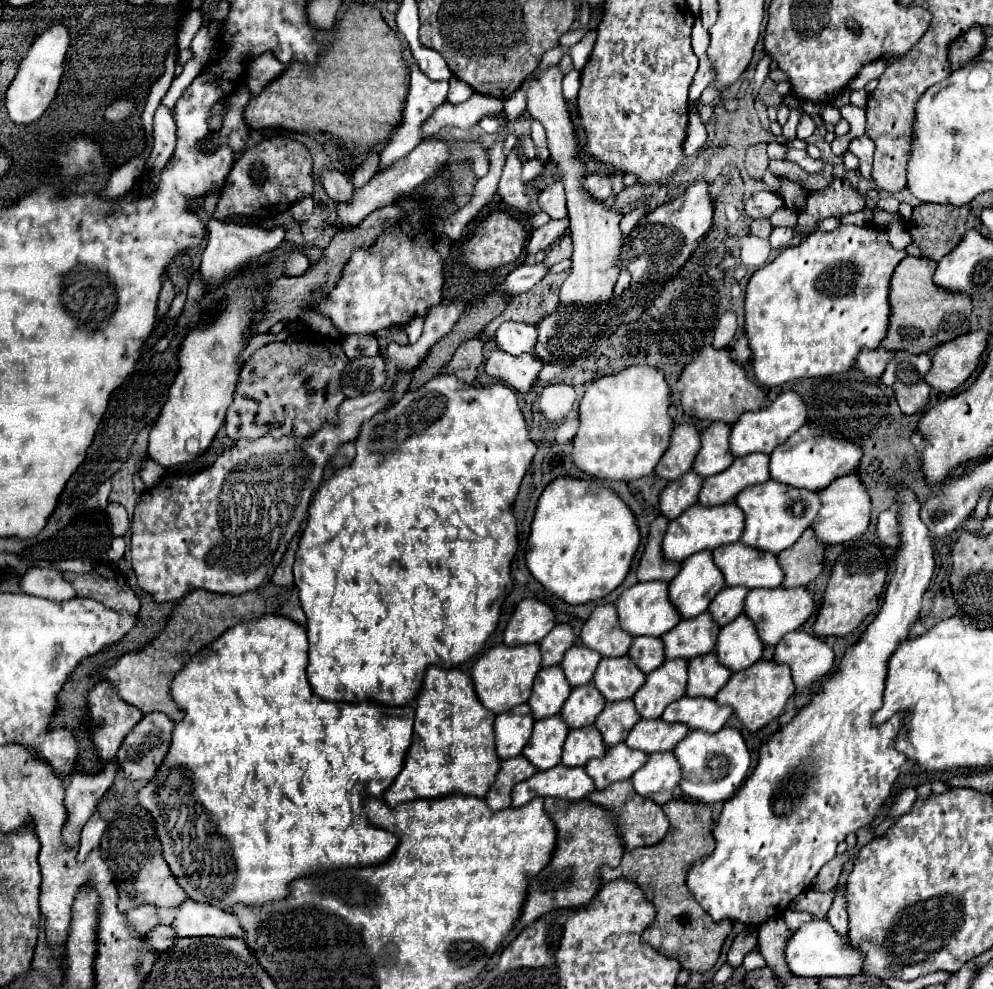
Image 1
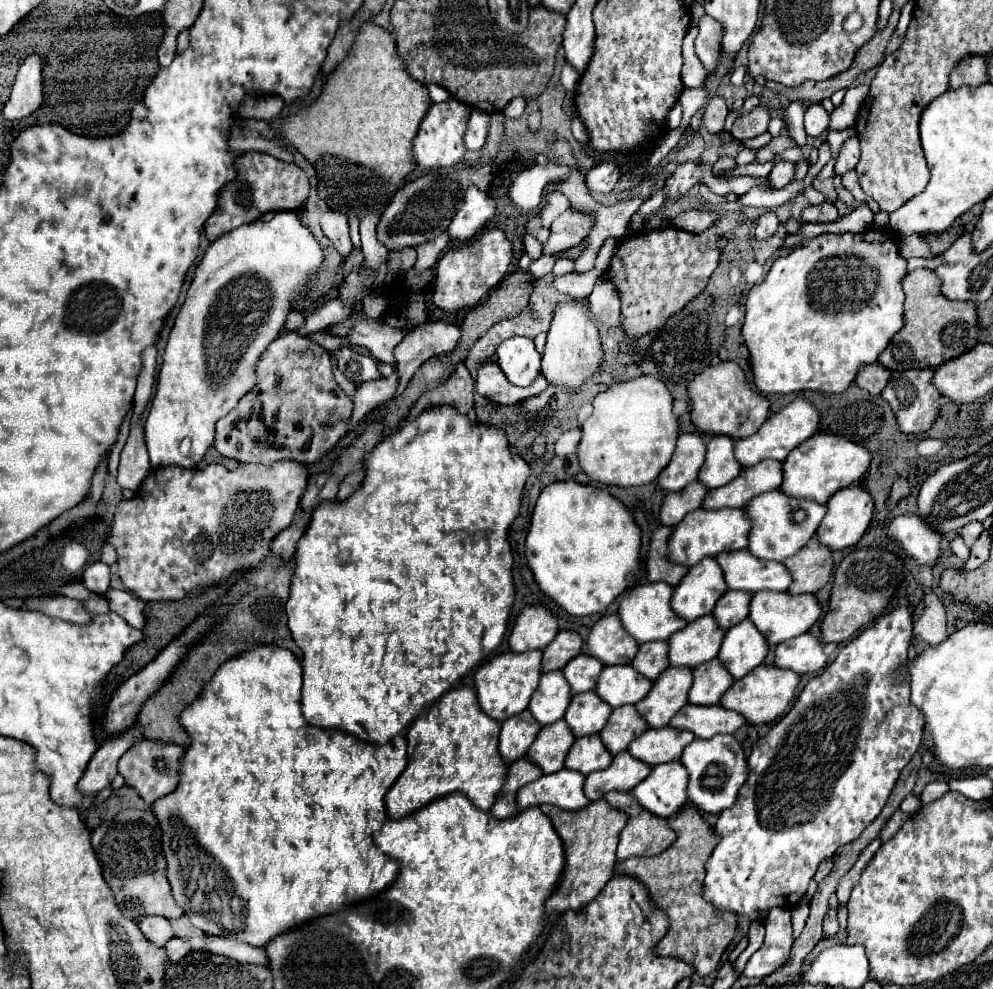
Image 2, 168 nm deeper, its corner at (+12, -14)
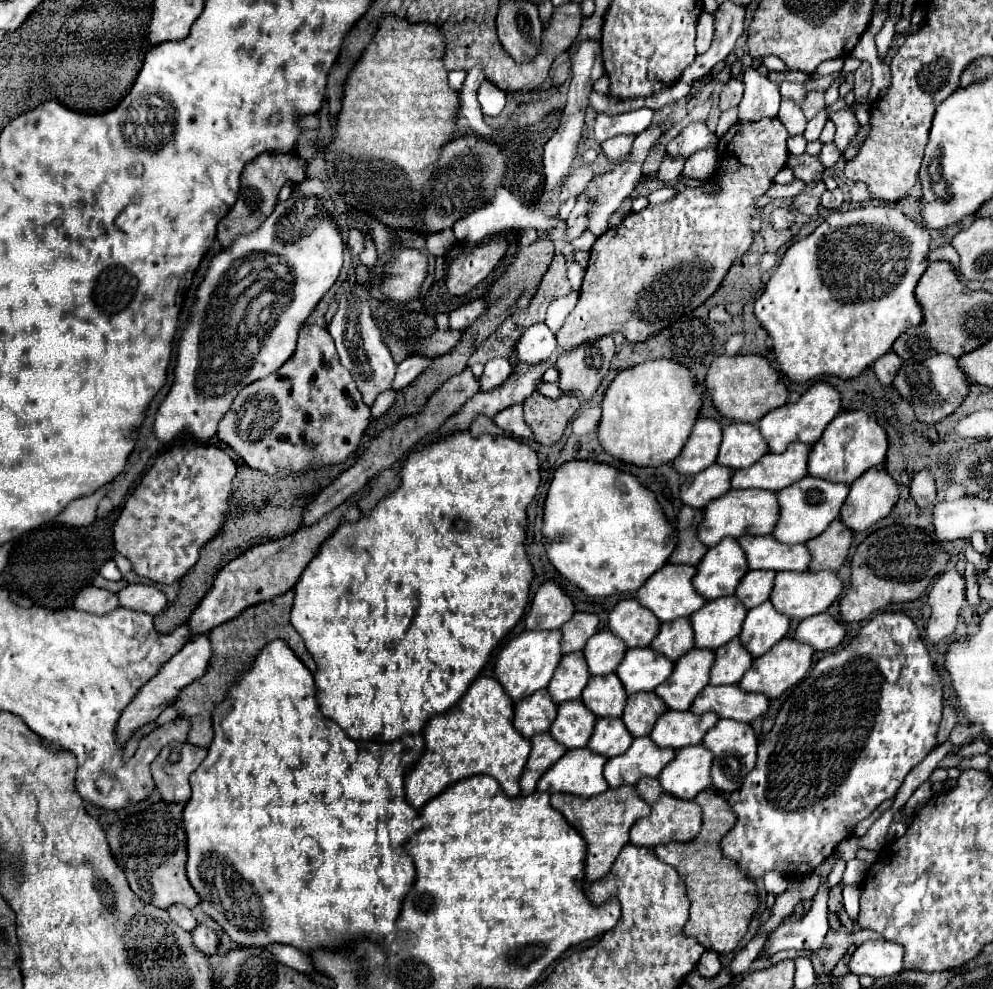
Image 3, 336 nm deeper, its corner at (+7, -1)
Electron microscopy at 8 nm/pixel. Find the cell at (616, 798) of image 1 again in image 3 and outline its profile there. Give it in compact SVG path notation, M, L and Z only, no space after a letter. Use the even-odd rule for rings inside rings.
M645 777L637 783L637 791L641 793L641 797L651 805L651 815L645 819L639 819L633 829L631 829L631 843L639 845L639 847L657 847L661 843L671 843L671 841L691 841L699 835L701 831L701 807L695 801L681 801L673 795L669 795L667 791L663 791L659 779L653 777Z

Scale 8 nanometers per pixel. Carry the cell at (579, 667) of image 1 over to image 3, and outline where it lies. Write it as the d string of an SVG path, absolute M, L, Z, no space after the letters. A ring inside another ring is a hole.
M609 631L595 633L583 649L587 665L589 665L589 673L591 675L613 673L617 669L619 661L625 657L625 651L627 651L627 645L617 635L609 633Z

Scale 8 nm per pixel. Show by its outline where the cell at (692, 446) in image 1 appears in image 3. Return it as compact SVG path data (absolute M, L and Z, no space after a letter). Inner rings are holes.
M697 419L689 441L673 461L681 475L695 475L715 463L721 445L721 427L715 419Z

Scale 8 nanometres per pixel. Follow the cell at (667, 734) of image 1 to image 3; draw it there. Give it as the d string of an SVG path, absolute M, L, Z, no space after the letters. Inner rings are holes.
M667 711L657 719L649 737L659 747L681 749L681 747L687 747L687 745L701 743L705 733L717 721L719 721L717 713L695 715L695 713L689 713L689 711Z

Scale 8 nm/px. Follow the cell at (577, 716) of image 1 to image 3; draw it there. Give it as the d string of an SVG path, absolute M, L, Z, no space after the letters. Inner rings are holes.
M611 673L611 675L591 677L581 695L581 701L597 717L621 717L625 709L627 693L619 677Z

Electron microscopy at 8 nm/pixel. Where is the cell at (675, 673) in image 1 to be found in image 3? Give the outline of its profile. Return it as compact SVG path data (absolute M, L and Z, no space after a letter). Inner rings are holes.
M691 649L675 663L671 677L663 681L655 693L667 703L669 709L689 709L697 693L709 683L709 671L713 663L713 649Z

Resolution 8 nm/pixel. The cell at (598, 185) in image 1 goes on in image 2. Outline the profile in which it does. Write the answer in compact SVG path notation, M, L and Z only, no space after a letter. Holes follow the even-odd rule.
M602 162L588 170L586 186L592 194L610 194L620 178L620 168L614 162Z

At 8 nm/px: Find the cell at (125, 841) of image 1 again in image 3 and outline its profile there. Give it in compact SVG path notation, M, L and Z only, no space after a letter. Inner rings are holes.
M157 801L147 805L145 809L119 819L107 831L107 841L111 845L111 853L125 871L129 885L137 897L153 903L157 907L171 907L175 903L183 903L187 907L195 907L199 903L197 893L189 885L187 879L187 837L183 827L183 803L167 803Z

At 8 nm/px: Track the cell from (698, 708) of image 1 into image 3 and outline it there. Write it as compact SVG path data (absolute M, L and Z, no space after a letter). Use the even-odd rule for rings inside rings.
M707 685L693 701L691 711L701 715L713 711L723 719L737 719L751 723L763 717L769 709L769 697L761 693L745 693L739 685Z

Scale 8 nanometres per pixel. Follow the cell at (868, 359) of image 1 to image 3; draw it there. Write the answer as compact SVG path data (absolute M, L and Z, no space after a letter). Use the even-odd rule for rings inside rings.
M893 351L887 353L887 355L883 355L883 357L879 357L879 359L873 363L873 371L875 371L875 375L879 377L879 381L881 381L883 385L891 385L891 383L893 383L899 367L901 367L901 359L899 359L899 355L893 353Z

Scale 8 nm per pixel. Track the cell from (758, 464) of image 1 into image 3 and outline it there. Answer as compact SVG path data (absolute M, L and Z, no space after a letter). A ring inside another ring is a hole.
M795 441L781 455L767 453L755 465L747 469L739 469L733 473L731 487L733 489L771 489L781 491L783 487L799 481L807 475L807 457L811 445Z

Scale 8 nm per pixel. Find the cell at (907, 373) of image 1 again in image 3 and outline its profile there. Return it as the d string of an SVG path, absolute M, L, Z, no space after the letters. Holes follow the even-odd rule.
M933 355L925 361L905 361L899 369L893 385L899 389L899 393L913 405L917 419L921 423L937 423L945 417L949 417L969 395L969 379L961 371L955 357L949 355Z

